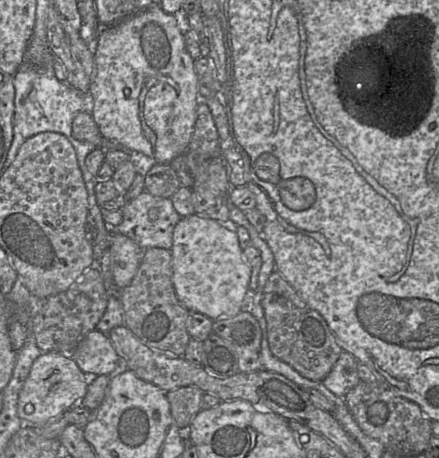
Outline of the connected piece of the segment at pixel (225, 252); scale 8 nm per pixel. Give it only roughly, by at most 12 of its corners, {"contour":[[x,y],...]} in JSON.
{"contour":[[234,223],[173,231],[172,281],[212,321],[241,311],[251,267]]}

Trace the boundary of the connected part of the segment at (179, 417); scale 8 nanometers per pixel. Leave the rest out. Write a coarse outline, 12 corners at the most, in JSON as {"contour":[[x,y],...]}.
{"contour":[[185,386],[166,393],[179,429],[200,411],[204,392]]}

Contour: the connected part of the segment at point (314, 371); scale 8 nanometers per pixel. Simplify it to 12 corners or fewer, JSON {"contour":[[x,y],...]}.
{"contour":[[277,270],[261,305],[272,354],[322,382],[343,350]]}

